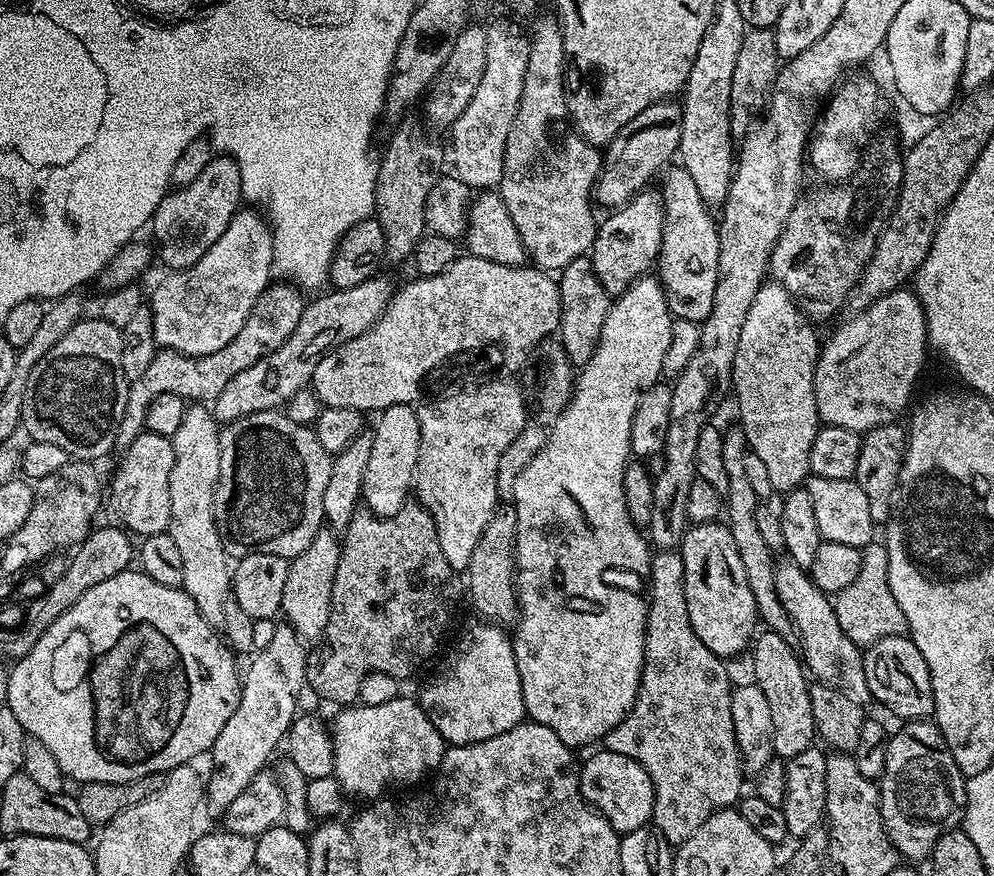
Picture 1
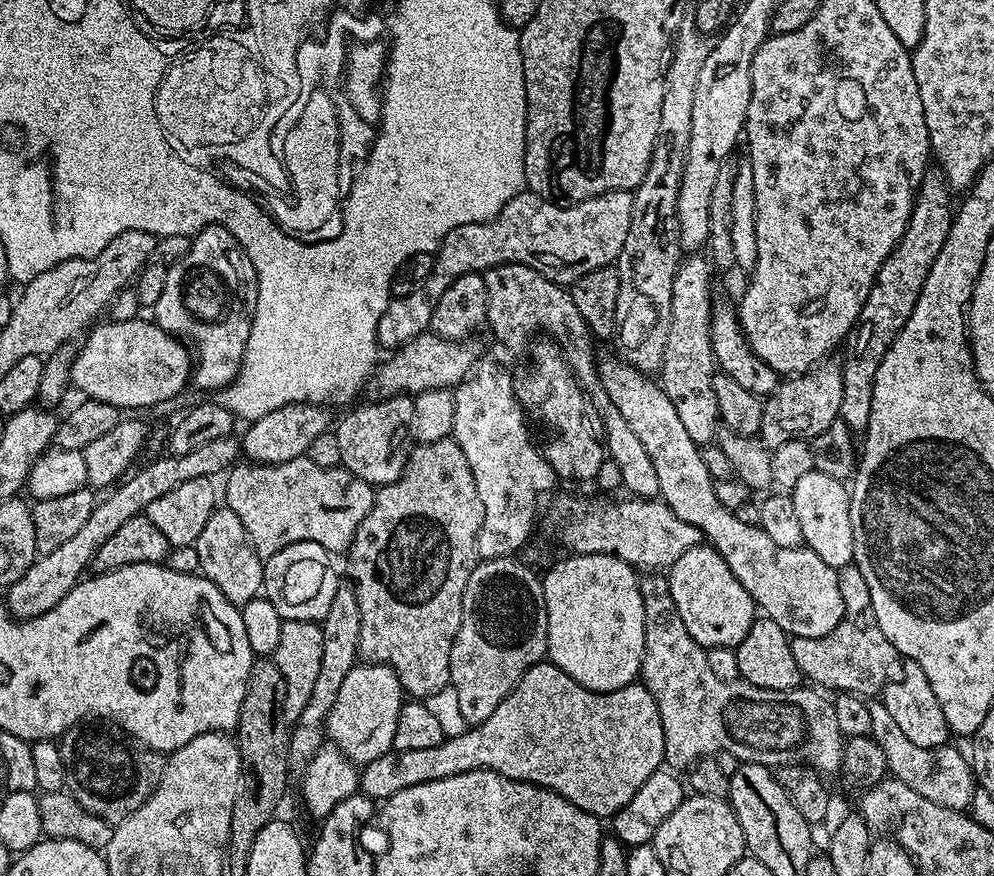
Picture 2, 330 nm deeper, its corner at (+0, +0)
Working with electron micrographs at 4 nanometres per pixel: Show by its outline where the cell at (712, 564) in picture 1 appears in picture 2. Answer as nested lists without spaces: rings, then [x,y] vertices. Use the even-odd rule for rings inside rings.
[[[701,542],[698,546],[686,550],[686,554],[682,554],[682,558],[678,558],[678,562],[674,562],[671,568],[667,569],[666,575],[668,593],[670,598],[674,598],[674,606],[678,606],[678,618],[682,618],[682,626],[686,626],[690,638],[694,638],[694,642],[698,642],[705,650],[737,648],[742,638],[746,638],[753,620],[757,619],[758,609],[750,593],[742,586],[742,582],[738,582],[724,559],[707,543]]]

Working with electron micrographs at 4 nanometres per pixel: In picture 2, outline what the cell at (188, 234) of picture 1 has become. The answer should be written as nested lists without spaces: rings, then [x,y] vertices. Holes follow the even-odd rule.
[[[207,224],[192,237],[188,253],[178,262],[168,265],[166,286],[154,309],[154,323],[172,336],[183,338],[194,349],[195,368],[190,380],[202,391],[219,393],[240,373],[254,310],[258,306],[259,289],[254,262],[250,262],[238,238],[234,238],[234,234],[230,234],[230,230],[226,230],[221,224]]]

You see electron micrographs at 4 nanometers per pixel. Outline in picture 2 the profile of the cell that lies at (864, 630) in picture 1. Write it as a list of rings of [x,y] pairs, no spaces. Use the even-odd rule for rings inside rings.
[[[847,564],[838,569],[838,590],[842,590],[842,602],[844,603],[844,617],[842,622],[838,622],[838,626],[834,626],[834,630],[830,630],[830,634],[826,634],[822,638],[795,638],[792,640],[792,649],[794,650],[794,662],[798,662],[800,667],[801,677],[807,678],[808,676],[813,685],[821,686],[825,684],[828,688],[836,688],[837,693],[841,692],[855,692],[857,696],[863,696],[865,698],[872,698],[875,694],[883,693],[884,688],[888,685],[888,681],[893,679],[894,671],[892,667],[895,666],[896,660],[898,664],[898,653],[896,647],[886,638],[886,634],[882,634],[882,626],[878,626],[878,618],[874,618],[874,602],[870,602],[870,589],[866,587],[866,578],[862,575],[862,570],[858,570],[856,564]]]

